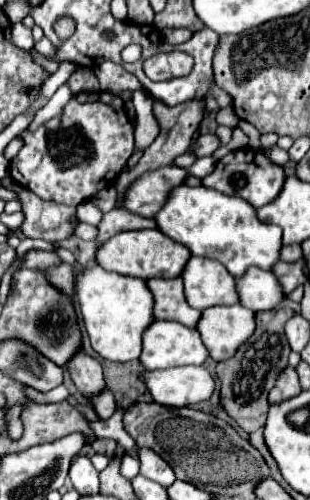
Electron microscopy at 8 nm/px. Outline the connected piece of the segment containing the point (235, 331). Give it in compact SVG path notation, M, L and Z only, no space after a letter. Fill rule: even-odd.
M241 304L207 308L201 312L195 328L201 334L209 356L215 362L221 362L235 356L237 348L255 332L255 312Z

